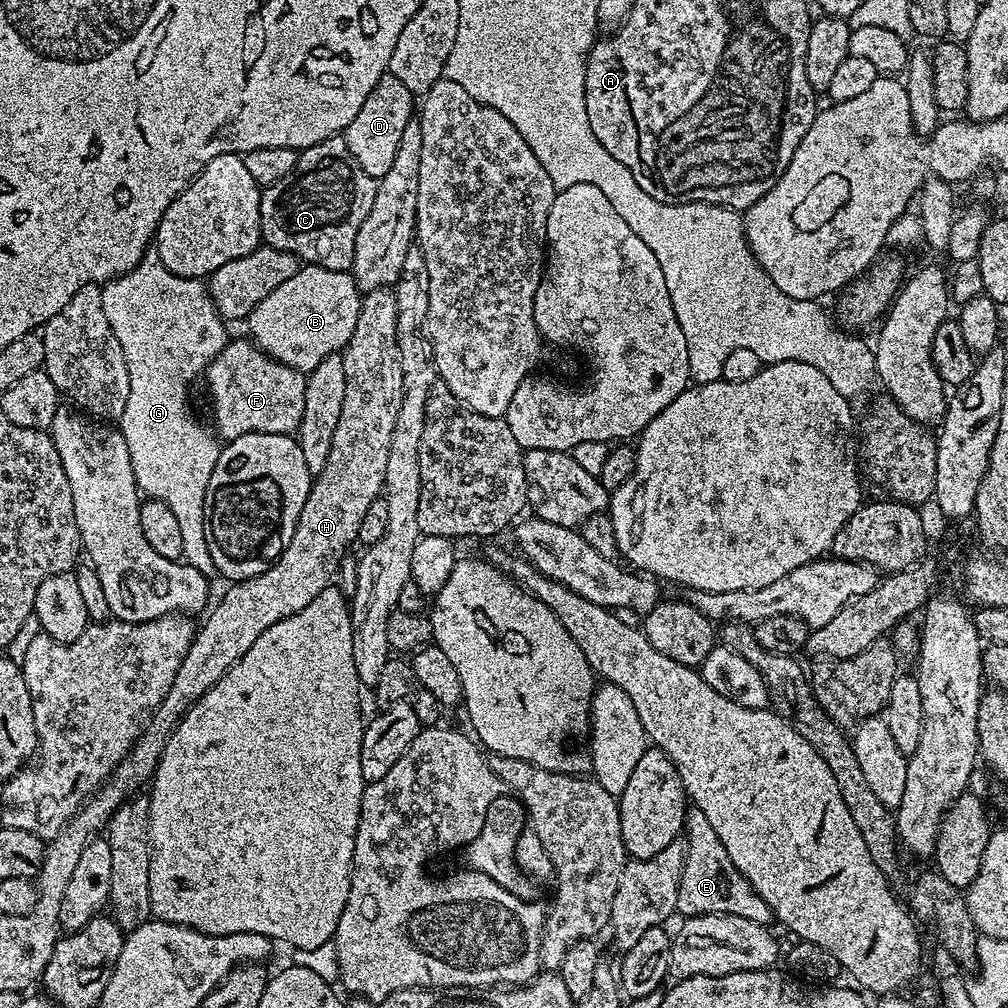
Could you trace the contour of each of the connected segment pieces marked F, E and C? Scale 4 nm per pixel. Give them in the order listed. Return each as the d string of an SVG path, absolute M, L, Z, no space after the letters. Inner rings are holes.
M229 339L224 349L212 359L206 373L208 392L212 395L212 412L216 415L215 431L225 441L251 432L295 433L302 422L306 402L305 373L267 356L251 339L243 339Z
M695 806L689 807L684 813L684 865L678 882L678 898L676 912L681 917L701 916L702 914L734 914L738 918L750 918L750 922L758 922L765 926L773 923L774 917L770 906L746 882L746 878L730 862L730 854L726 854L726 846L722 846L722 838L714 834L714 826L706 819L706 814Z
M343 135L326 138L303 149L286 178L261 191L261 241L274 250L294 254L304 264L351 272L358 230L374 206L375 193L376 180L354 162Z

